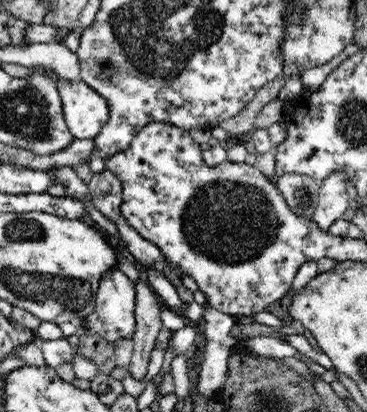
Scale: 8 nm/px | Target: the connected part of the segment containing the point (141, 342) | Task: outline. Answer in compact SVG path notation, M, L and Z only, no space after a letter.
M145 279L135 283L138 290L137 304L135 305L135 320L138 329L135 331L133 343L135 344L128 370L130 376L137 381L147 377L147 367L151 359L151 351L157 343L159 330L164 329L161 320L161 306L159 297Z

